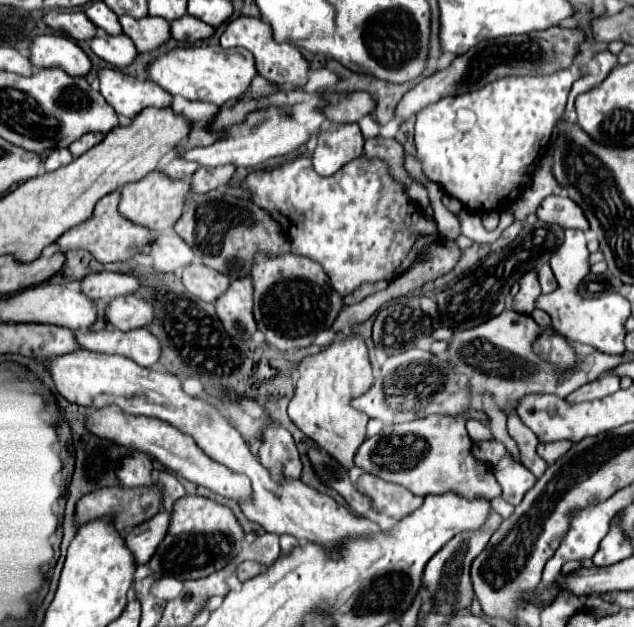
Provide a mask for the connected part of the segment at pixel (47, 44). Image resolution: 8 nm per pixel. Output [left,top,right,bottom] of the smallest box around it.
[29,35,91,77]

